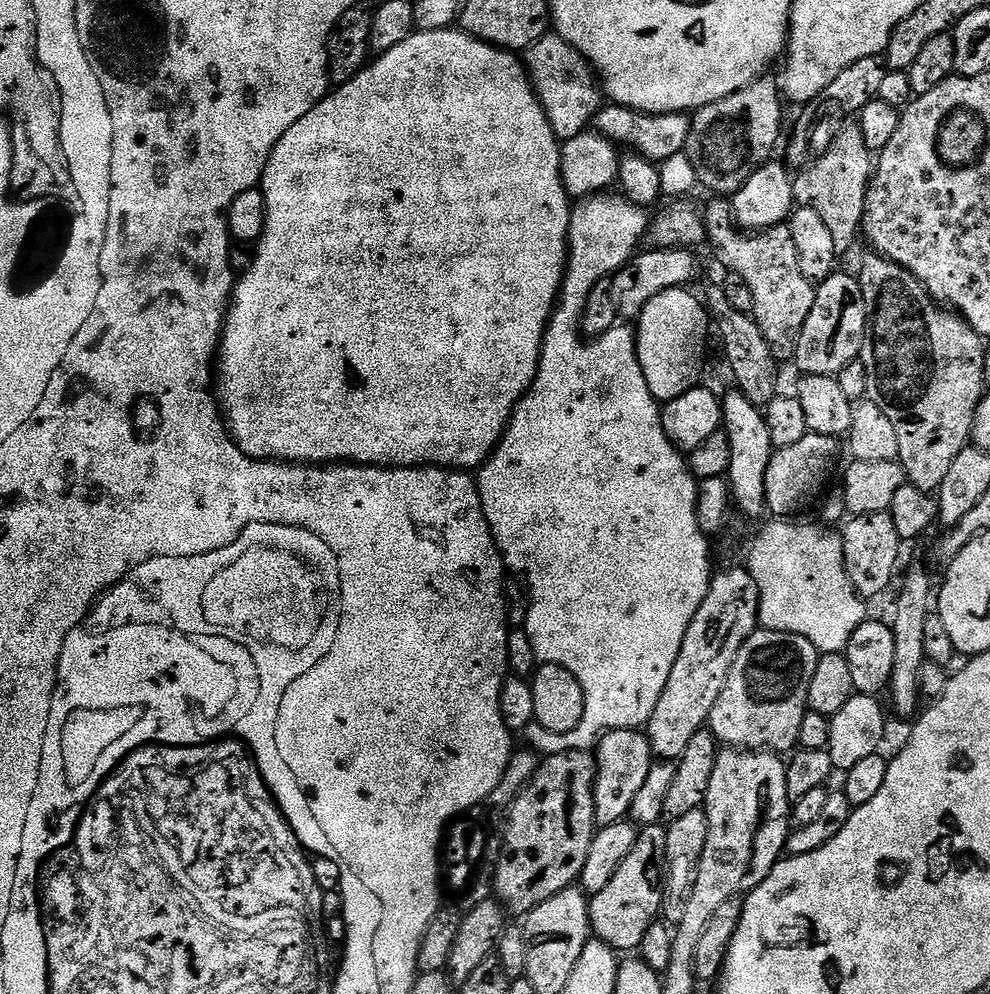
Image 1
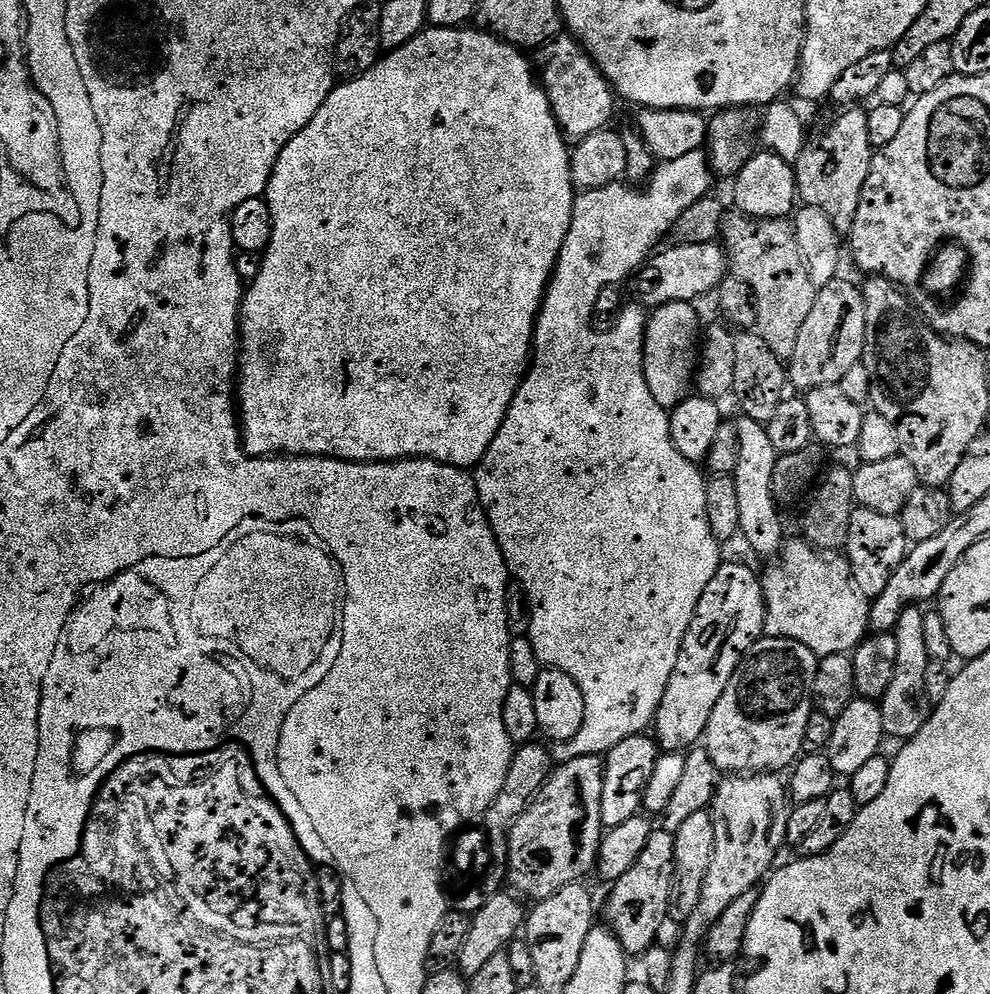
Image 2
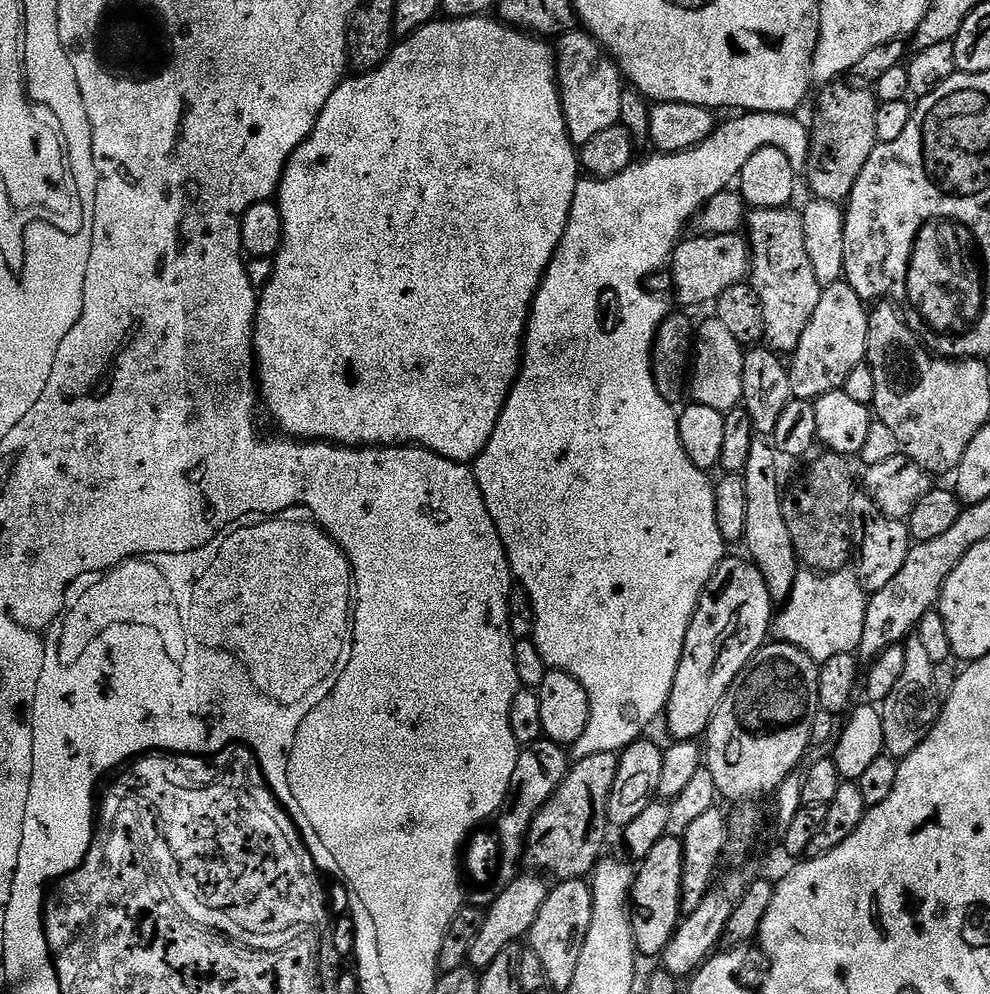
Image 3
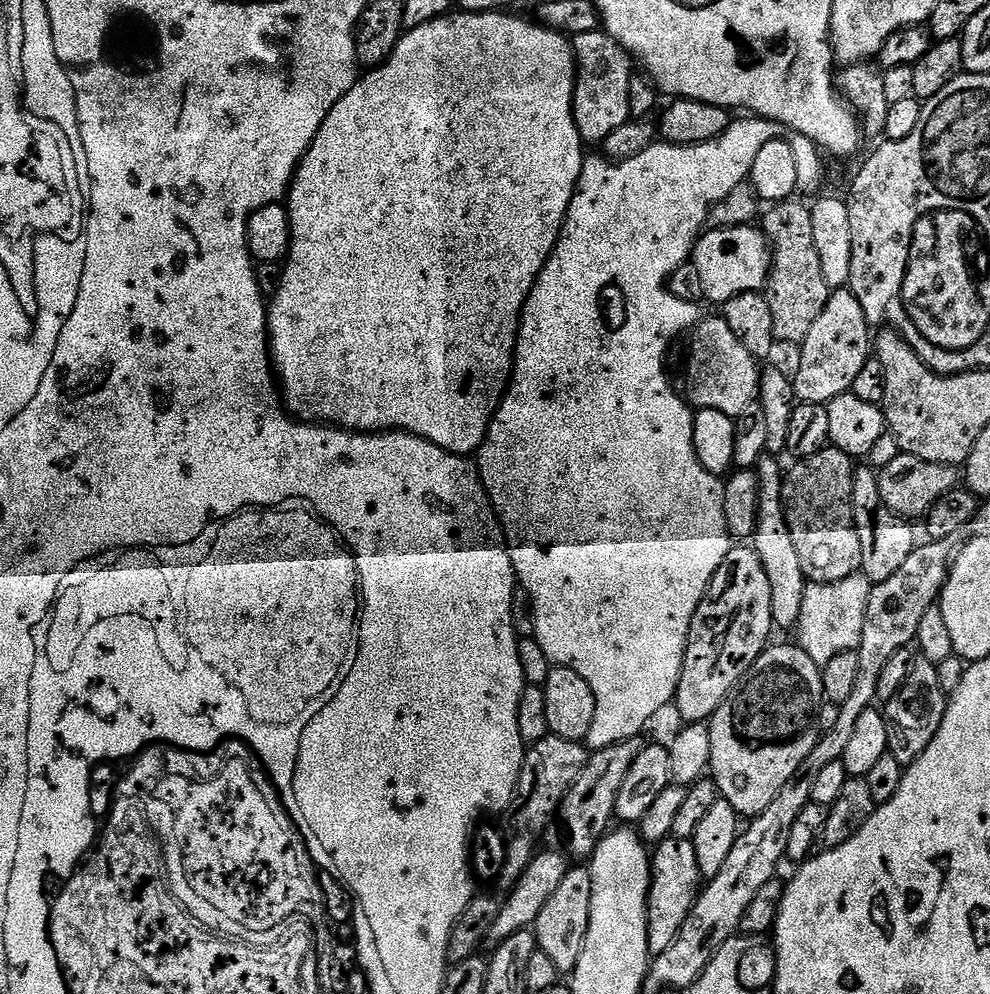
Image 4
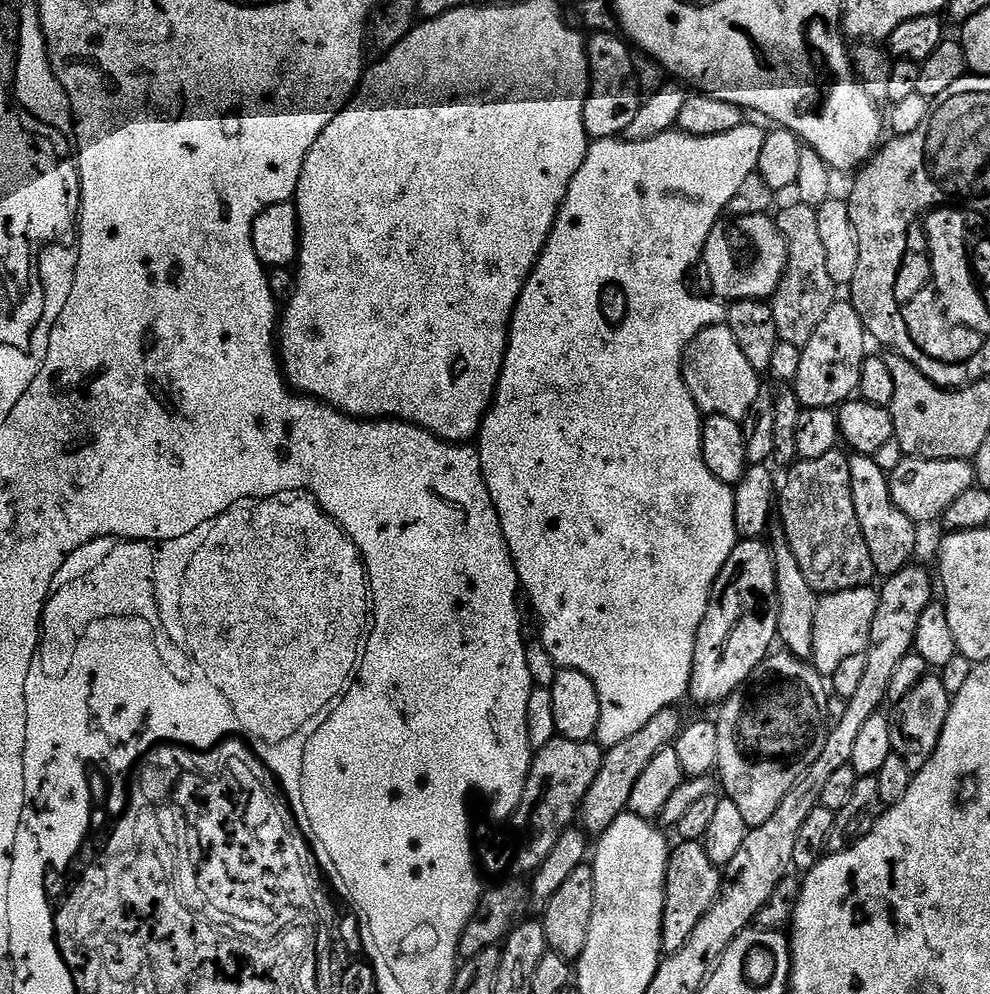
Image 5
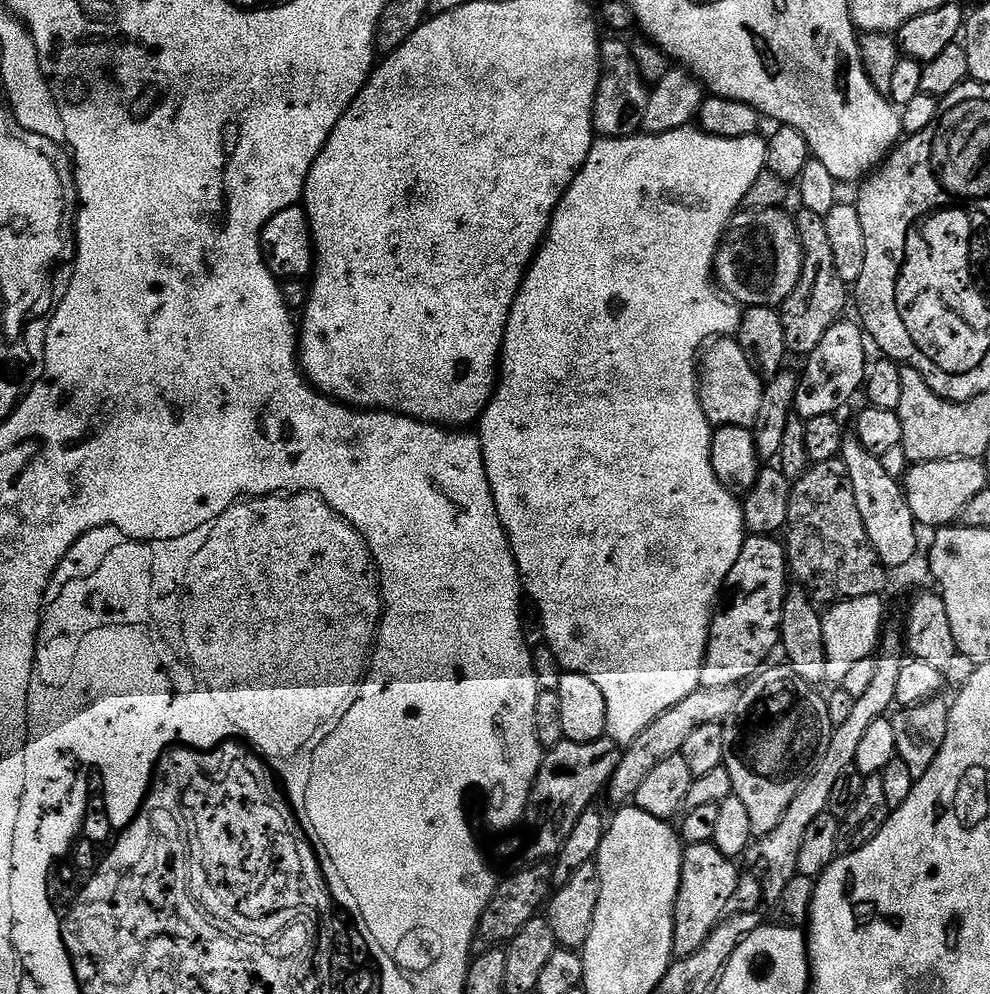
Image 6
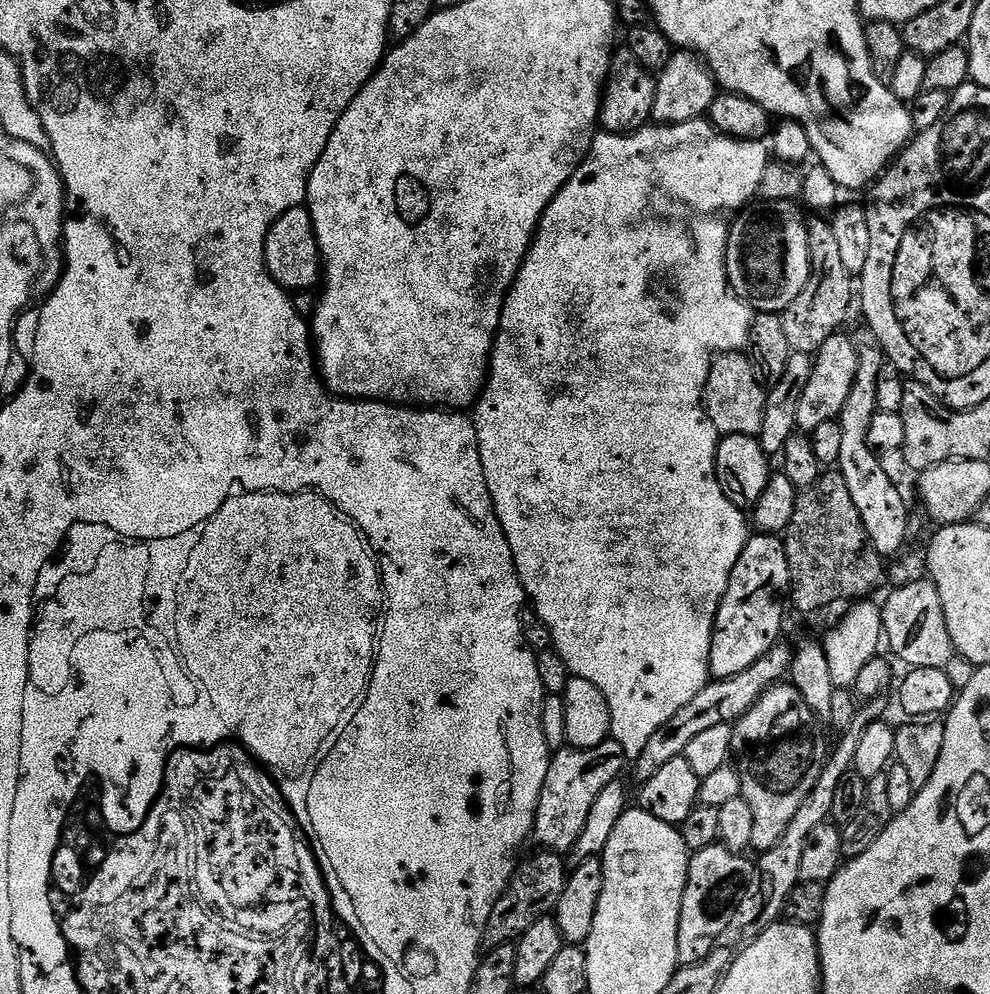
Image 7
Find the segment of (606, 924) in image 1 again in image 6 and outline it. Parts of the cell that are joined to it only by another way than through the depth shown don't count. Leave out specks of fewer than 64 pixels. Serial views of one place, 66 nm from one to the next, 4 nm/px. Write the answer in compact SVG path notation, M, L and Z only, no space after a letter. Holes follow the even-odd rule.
M689 844L684 848L680 889L674 910L673 957L688 956L695 952L717 927L720 915L732 904L736 891L740 888L740 872L735 859L723 856L715 844Z

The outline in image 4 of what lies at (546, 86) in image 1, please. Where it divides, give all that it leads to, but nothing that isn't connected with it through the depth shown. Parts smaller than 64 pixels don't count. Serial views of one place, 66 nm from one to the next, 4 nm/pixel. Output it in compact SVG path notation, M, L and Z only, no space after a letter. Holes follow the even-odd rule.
M597 30L595 32L591 32L590 34L578 34L577 36L571 37L570 43L572 45L572 53L576 56L576 85L574 86L574 98L572 99L572 113L574 114L574 122L578 126L578 134L580 135L580 139L585 145L591 146L591 144L596 144L596 146L600 146L603 145L604 139L607 138L611 132L618 130L618 126L629 123L631 112L630 82L632 76L634 75L634 61L632 57L629 56L628 51L626 51L614 38L610 38L608 33L603 30Z

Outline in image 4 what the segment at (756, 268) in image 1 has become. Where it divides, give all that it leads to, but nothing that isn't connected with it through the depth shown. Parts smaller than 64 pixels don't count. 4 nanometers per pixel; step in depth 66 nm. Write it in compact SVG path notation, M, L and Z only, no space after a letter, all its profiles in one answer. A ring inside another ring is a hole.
M789 198L773 203L768 209L762 216L762 231L772 250L772 270L768 274L766 292L773 315L773 334L777 341L785 340L796 346L806 338L808 327L816 321L818 314L822 314L830 289L822 278L822 266L814 246L811 207L807 203L799 204L796 198Z

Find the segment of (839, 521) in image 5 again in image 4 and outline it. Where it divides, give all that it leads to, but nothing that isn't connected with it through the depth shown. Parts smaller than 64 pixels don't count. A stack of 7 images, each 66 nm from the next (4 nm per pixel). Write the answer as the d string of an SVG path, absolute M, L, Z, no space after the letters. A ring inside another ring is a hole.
M829 446L818 450L818 454L801 456L793 464L796 465L784 473L782 506L786 526L790 526L790 535L802 562L802 574L814 584L850 578L860 571L862 562L862 542L858 542L852 509L853 457Z

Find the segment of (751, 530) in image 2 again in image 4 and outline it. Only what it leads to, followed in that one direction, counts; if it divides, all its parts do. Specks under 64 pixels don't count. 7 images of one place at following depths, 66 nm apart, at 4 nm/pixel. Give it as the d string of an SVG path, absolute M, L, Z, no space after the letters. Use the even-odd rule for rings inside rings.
M765 454L756 463L755 473L760 483L758 494L758 522L756 532L750 541L756 549L758 558L762 558L762 570L766 570L766 578L770 582L770 610L772 623L777 629L795 629L800 623L802 600L810 581L802 574L802 562L794 547L790 535L790 526L786 526L786 514L782 506L782 486L784 485L785 469L780 468L780 460L775 455Z

